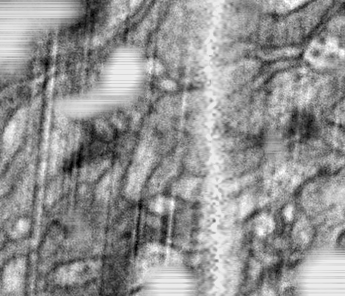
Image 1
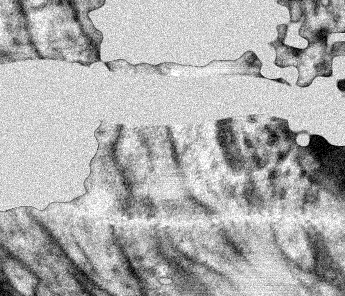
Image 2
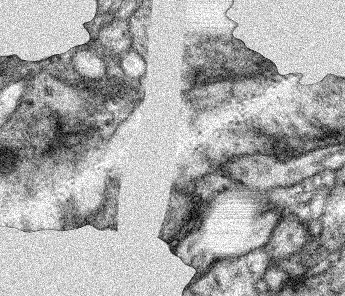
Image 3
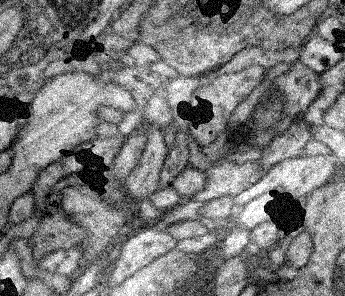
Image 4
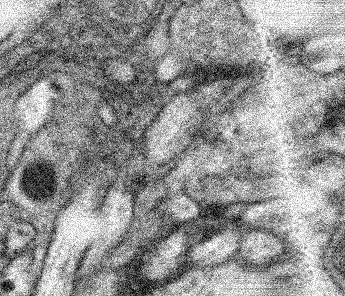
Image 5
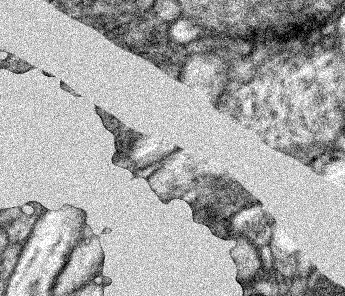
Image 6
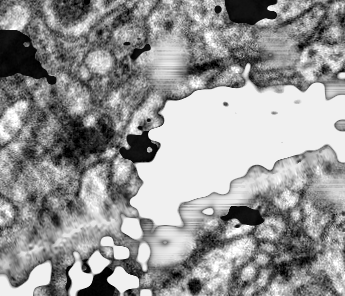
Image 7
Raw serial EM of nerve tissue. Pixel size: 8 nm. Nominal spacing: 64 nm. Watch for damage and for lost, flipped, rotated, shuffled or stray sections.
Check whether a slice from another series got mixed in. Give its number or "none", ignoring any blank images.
2

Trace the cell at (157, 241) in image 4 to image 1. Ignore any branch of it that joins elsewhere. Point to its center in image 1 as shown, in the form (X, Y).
(152, 262)

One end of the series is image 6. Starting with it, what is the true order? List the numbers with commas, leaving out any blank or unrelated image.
6, 5, 3, 7, 1, 4

